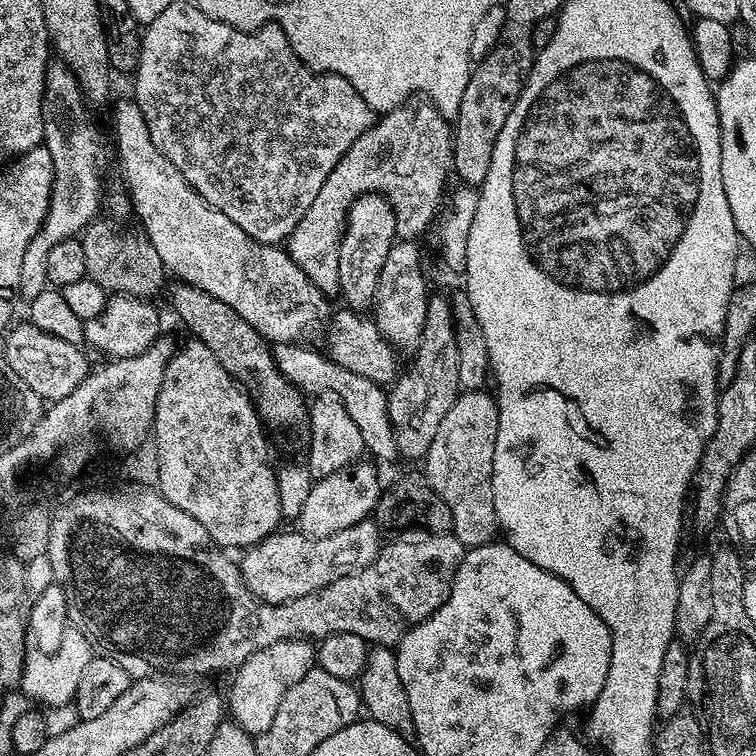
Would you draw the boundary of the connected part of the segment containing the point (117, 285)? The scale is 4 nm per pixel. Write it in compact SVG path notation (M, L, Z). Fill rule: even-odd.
M112 218L107 219L92 220L79 237L86 257L87 279L98 282L98 286L102 286L108 294L139 296L142 300L155 301L155 296L160 291L165 291L164 276L166 277L162 258L158 258L158 250L154 250L143 231L135 227L123 228L120 225L123 223Z

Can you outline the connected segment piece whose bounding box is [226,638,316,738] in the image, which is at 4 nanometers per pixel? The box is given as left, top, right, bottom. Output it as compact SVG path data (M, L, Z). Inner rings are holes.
M304 638L283 640L272 648L258 650L258 654L252 654L235 669L232 689L226 695L226 708L243 732L255 738L270 730L270 722L274 722L274 714L278 714L282 698L286 698L286 690L302 682L302 678L306 678L316 664L316 648L308 644L311 643Z

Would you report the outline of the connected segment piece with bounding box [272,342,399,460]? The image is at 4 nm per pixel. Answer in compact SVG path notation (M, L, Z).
M298 342L275 344L272 348L272 356L275 358L276 368L280 373L305 395L331 394L343 402L347 413L350 414L350 418L354 420L359 433L362 434L364 447L369 455L372 453L382 460L397 459L399 452L392 423L389 420L388 395L381 385L338 366L331 357L306 347L306 344Z

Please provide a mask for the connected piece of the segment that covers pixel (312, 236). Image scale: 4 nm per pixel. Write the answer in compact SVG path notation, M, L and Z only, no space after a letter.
M413 98L399 104L394 110L383 113L373 124L359 136L346 150L346 154L330 170L330 178L322 182L322 190L310 202L310 210L294 226L294 230L288 235L286 251L291 260L298 265L322 290L324 295L332 298L340 291L338 282L338 258L340 243L344 237L344 227L348 221L348 211L354 201L367 195L368 192L376 192L380 196L387 196L392 203L392 209L396 212L396 234L402 240L416 240L432 224L436 211L440 208L440 199L444 196L444 183L448 180L448 172L453 171L452 166L452 129L449 117L444 116L436 108L435 104L427 98Z

